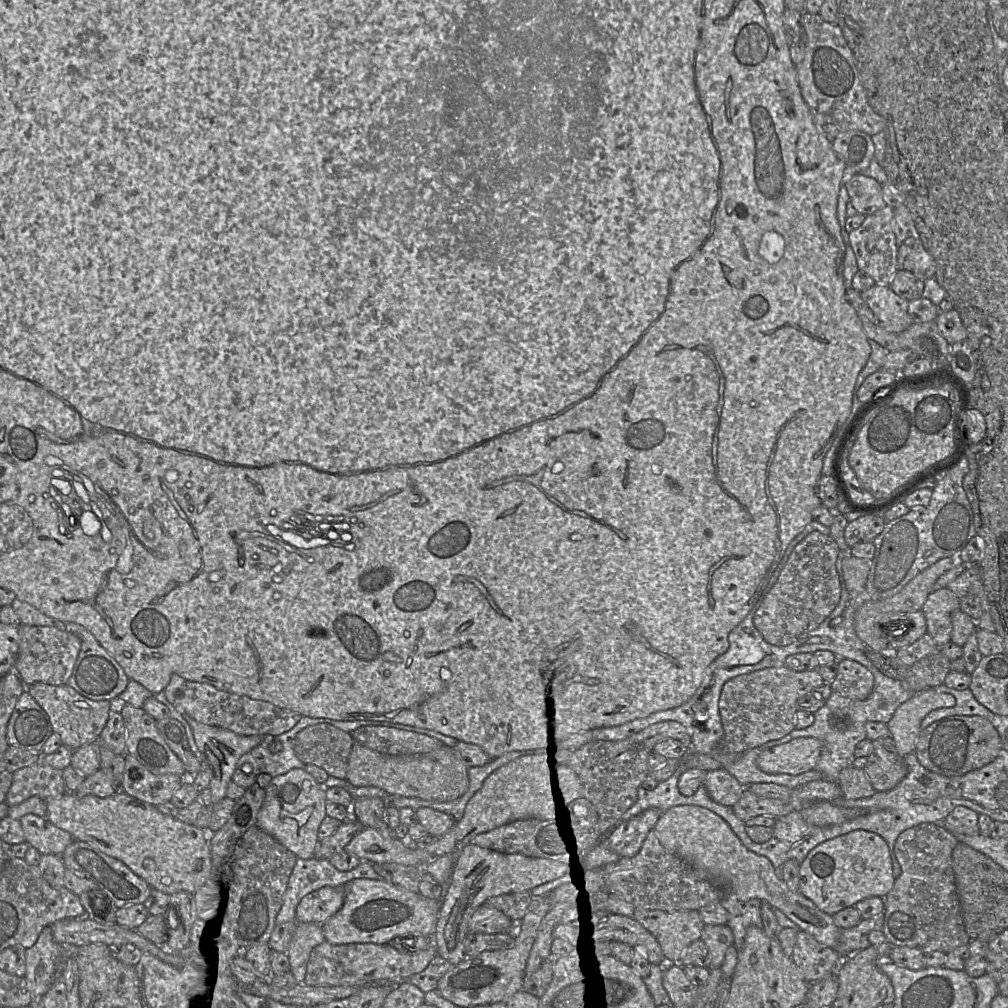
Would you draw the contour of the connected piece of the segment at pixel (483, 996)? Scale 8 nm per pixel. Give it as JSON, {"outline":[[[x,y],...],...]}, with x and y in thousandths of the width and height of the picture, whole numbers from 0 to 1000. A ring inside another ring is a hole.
{"outline":[[[542,888],[528,889],[522,908],[516,915],[511,915],[510,938],[506,941],[480,943],[449,957],[435,975],[434,982],[438,988],[453,998],[468,999],[494,995],[516,983],[525,945],[537,915],[546,902],[547,892]]]}

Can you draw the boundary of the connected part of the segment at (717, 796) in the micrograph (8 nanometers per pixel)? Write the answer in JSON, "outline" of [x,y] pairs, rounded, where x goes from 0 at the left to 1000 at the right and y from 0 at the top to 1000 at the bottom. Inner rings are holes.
{"outline":[[[718,762],[702,765],[697,780],[707,795],[724,801],[734,794],[739,782]]]}

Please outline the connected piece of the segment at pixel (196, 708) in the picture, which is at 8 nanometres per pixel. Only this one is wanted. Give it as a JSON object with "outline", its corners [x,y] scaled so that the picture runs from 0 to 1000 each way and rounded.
{"outline":[[[176,669],[171,670],[163,686],[165,693],[180,708],[186,708],[200,718],[220,721],[242,730],[278,729],[290,723],[300,711],[267,696],[217,685],[205,678],[185,675]]]}

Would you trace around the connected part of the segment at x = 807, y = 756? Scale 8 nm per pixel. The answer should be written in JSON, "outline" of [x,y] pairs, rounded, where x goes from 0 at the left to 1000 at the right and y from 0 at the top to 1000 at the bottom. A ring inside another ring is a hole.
{"outline":[[[794,731],[754,745],[750,758],[763,768],[794,769],[809,763],[815,737],[810,732]]]}

